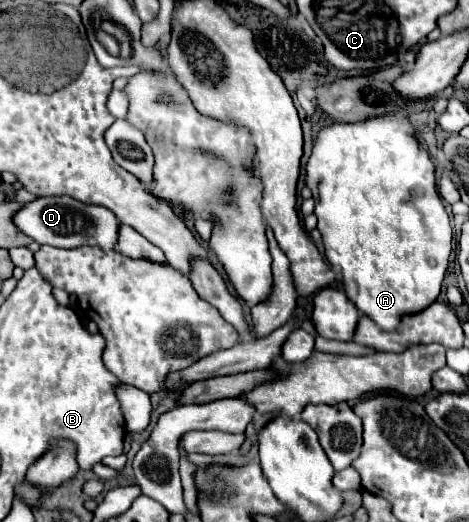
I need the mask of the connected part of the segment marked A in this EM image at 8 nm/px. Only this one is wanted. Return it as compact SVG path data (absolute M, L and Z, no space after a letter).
M387 112L363 122L321 128L307 162L305 186L313 192L325 256L329 264L341 268L345 294L359 312L371 316L381 328L395 330L403 314L419 312L437 300L449 264L453 231L435 190L435 164L419 146L409 116Z

